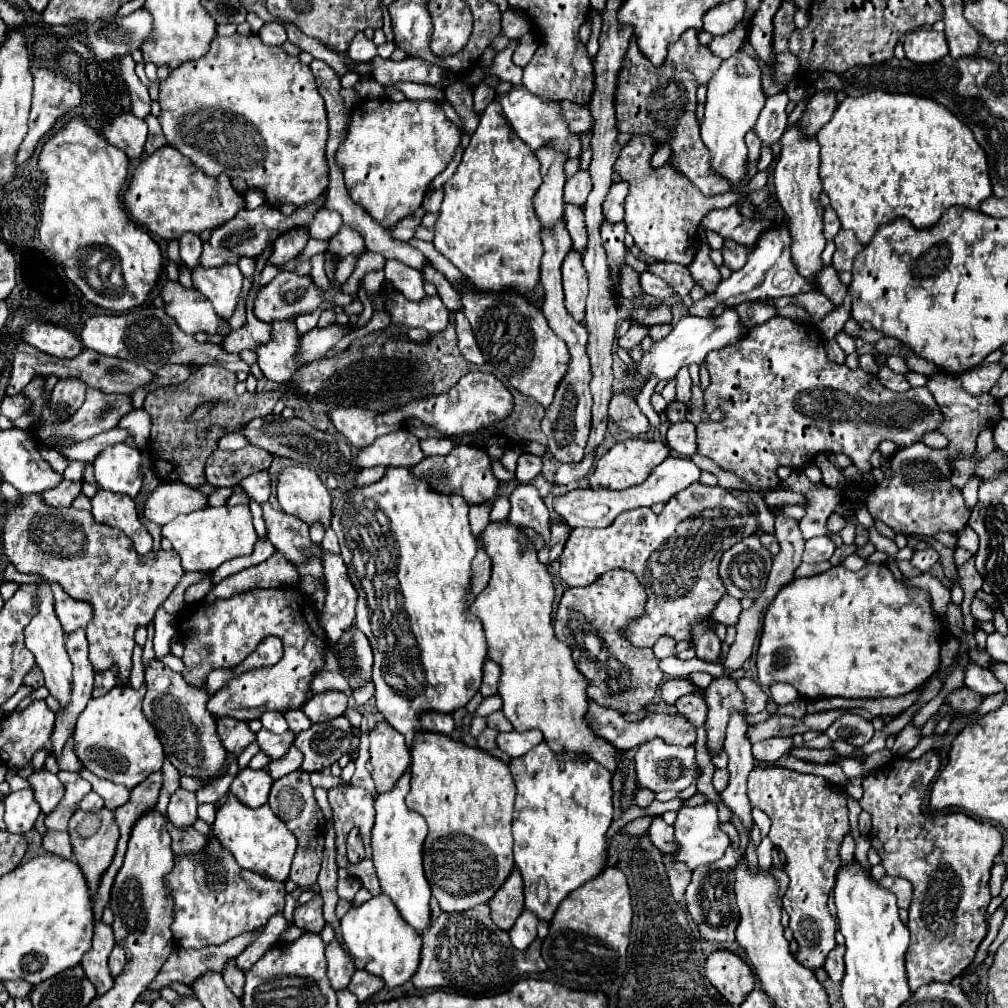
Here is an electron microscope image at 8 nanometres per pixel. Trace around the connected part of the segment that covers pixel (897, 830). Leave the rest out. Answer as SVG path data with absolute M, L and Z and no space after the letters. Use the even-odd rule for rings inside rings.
M929 750L919 760L895 758L891 766L885 770L879 768L867 778L863 778L863 798L859 800L861 808L871 814L873 828L869 834L871 846L881 856L881 864L885 866L889 876L907 878L913 884L913 902L909 906L909 930L911 944L907 950L907 980L909 988L915 992L923 984L931 982L951 982L959 976L975 958L975 950L979 942L987 934L987 906L991 900L989 894L989 870L993 866L995 856L1001 852L1003 836L1001 832L987 824L977 822L975 818L963 812L939 812L939 814L923 814L921 804L927 788L941 768L941 758L935 750Z

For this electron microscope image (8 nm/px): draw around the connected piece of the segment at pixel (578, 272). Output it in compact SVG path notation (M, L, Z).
M571 250L563 260L561 272L563 272L565 308L577 322L583 322L585 298L587 298L587 274L581 264L581 254Z

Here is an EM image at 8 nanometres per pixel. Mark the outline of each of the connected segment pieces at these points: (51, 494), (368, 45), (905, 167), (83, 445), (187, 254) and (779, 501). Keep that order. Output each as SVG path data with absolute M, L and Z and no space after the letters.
M61 480L61 484L57 484L53 490L47 490L43 492L43 500L51 506L57 506L57 508L63 508L63 506L71 506L71 502L79 496L81 492L81 486L83 486L85 480L79 480L79 482L71 482L71 480Z
M357 34L347 50L347 54L351 58L355 58L355 62L369 62L371 58L377 56L377 46L373 44L373 40L367 40L365 34Z
M873 92L859 98L847 96L815 138L821 144L819 176L823 192L831 198L831 208L839 216L841 226L853 230L863 246L871 242L881 224L895 218L907 218L917 228L929 228L949 206L977 210L979 202L993 194L985 152L975 142L971 130L945 106L929 98L885 92Z
M113 428L109 432L103 432L95 438L89 438L85 442L77 442L73 448L63 450L63 456L67 460L85 460L85 462L93 462L93 458L97 458L97 454L101 454L101 450L117 444L117 442L125 442L129 436L127 430L123 428Z
M185 232L179 238L179 246L181 246L181 260L189 268L195 268L199 264L199 256L201 256L201 238L193 232Z
M776 489L764 496L764 502L768 507L775 507L784 504L795 504L807 508L807 500L803 493Z

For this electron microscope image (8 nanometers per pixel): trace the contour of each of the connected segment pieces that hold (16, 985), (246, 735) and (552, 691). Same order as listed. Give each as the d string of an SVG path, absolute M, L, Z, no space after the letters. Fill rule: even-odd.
M19 980L19 982L7 982L5 988L9 996L15 1000L15 998L29 998L29 992L33 986L29 986L25 980Z
M229 716L217 718L217 734L229 754L241 754L255 740L255 734L249 730L247 722Z
M507 520L489 522L489 526L481 532L483 550L491 558L491 580L487 588L475 598L471 604L471 612L481 620L485 640L487 640L487 656L489 660L501 666L499 678L499 696L503 698L503 712L513 722L515 730L541 730L545 740L555 752L569 750L589 754L595 762L603 764L609 772L615 772L617 760L613 758L615 748L603 738L595 736L593 730L585 722L587 712L587 680L575 668L569 646L565 646L553 632L551 624L551 606L553 606L553 582L545 564L537 560L535 544L527 534L521 532L519 526L509 524Z

